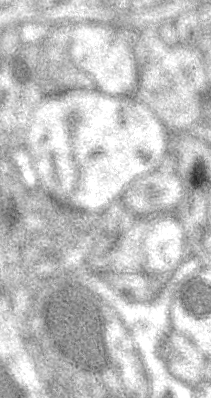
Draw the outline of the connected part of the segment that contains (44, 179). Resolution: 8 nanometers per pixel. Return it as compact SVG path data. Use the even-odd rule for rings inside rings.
M97 88L74 89L45 96L33 113L26 148L41 188L54 199L79 210L102 212L133 180L157 168L167 153L168 139L169 131L157 115L134 96L111 96Z

